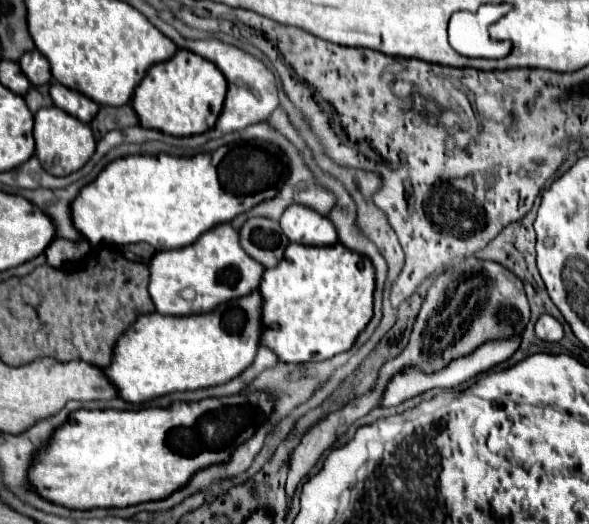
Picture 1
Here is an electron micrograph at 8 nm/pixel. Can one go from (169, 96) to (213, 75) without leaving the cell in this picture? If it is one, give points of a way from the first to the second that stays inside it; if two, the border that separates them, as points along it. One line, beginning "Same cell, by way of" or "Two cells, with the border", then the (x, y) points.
Same cell, by way of (175, 99)

